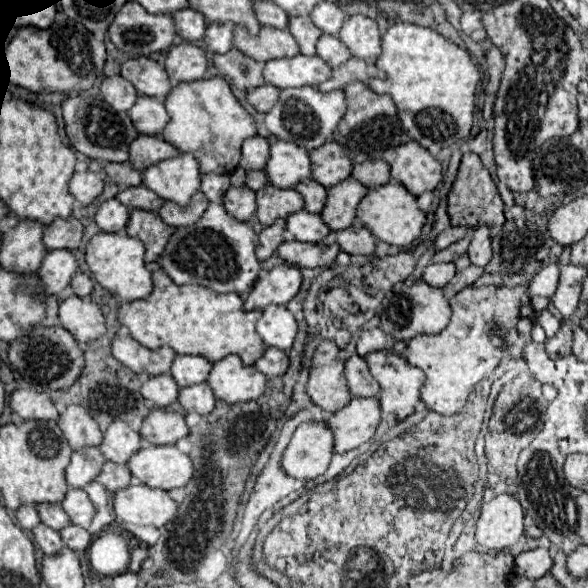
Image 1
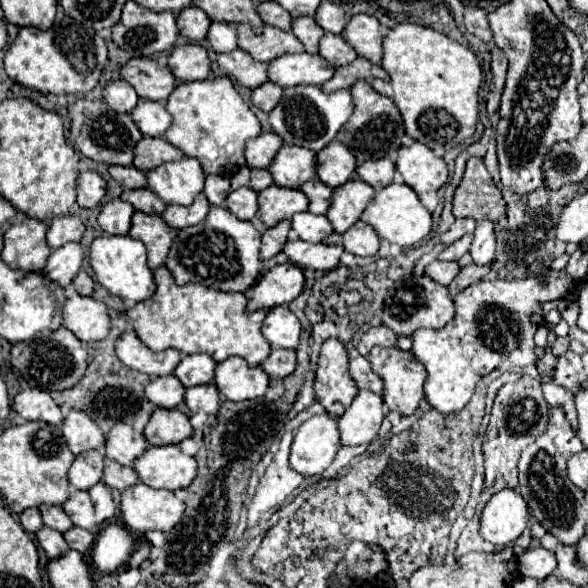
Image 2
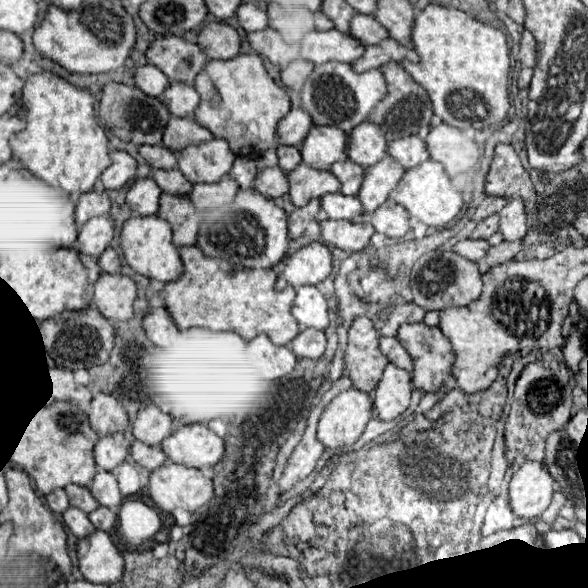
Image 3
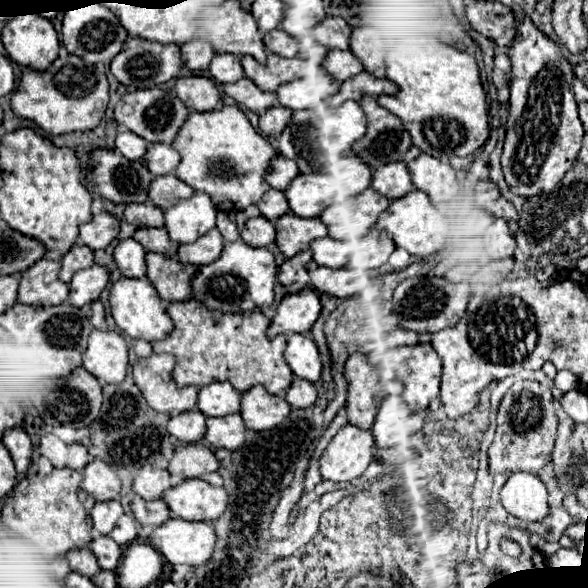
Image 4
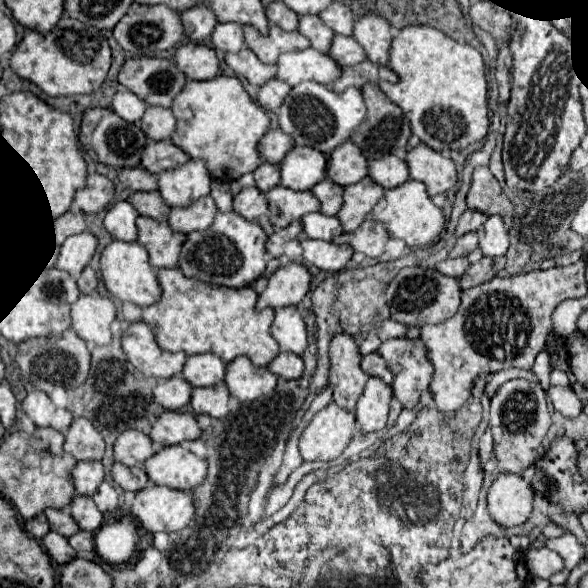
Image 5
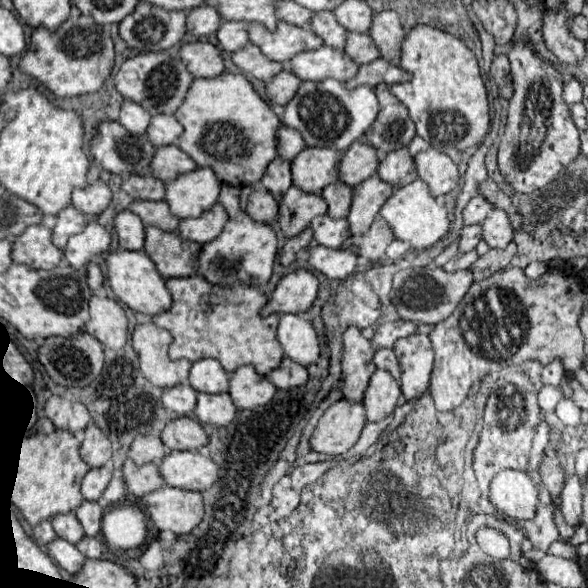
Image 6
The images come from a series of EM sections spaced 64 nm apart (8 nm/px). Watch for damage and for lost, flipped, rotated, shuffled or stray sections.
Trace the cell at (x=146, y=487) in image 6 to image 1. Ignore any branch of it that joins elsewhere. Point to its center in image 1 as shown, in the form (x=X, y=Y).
(x=115, y=476)

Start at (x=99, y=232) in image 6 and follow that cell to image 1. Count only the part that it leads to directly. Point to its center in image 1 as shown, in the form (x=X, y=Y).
(x=59, y=266)

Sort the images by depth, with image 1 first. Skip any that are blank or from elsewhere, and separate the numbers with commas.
1, 2, 3, 5, 4, 6

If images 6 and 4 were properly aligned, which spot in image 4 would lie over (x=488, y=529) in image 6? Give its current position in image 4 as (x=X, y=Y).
(x=503, y=526)

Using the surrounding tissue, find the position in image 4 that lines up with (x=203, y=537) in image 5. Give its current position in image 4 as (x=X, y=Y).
(x=222, y=568)

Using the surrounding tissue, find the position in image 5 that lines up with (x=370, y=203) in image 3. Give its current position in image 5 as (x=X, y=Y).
(x=345, y=223)

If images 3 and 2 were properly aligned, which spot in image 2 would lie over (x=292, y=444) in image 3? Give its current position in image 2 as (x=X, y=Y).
(x=268, y=465)

